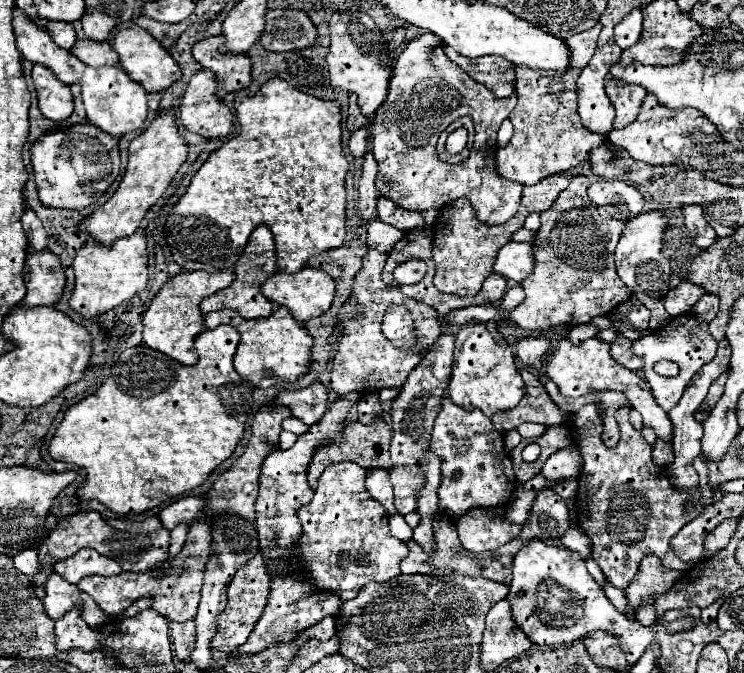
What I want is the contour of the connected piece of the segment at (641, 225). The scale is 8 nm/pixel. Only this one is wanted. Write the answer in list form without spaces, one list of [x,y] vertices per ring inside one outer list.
[[[652,210],[642,212],[632,218],[622,232],[622,238],[616,246],[616,270],[618,276],[634,290],[634,292],[668,292],[668,280],[672,270],[668,268],[668,258],[664,256],[664,230],[668,228],[686,228],[680,220],[682,216],[672,210]]]

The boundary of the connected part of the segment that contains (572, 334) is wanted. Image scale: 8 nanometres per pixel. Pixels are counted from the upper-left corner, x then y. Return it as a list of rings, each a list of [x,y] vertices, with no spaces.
[[[592,324],[574,326],[574,328],[570,328],[570,332],[568,332],[568,340],[574,342],[574,344],[582,344],[582,342],[586,342],[588,338],[594,338],[594,336],[598,336],[598,328],[594,328]]]

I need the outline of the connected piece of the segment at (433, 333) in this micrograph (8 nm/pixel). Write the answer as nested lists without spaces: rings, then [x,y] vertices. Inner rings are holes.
[[[368,250],[368,254],[364,256],[362,270],[354,278],[354,294],[340,310],[340,316],[338,316],[340,322],[336,326],[336,332],[342,332],[342,336],[340,336],[340,344],[338,344],[338,358],[332,360],[334,368],[330,372],[332,374],[332,382],[330,382],[332,390],[336,390],[338,394],[348,394],[348,392],[364,394],[366,388],[380,390],[380,388],[402,386],[406,382],[410,370],[420,364],[420,354],[416,350],[408,350],[408,352],[396,350],[382,336],[380,324],[382,324],[382,316],[388,306],[392,306],[392,304],[408,306],[408,310],[414,314],[418,342],[422,342],[422,348],[428,344],[434,344],[434,340],[438,340],[438,336],[442,334],[440,316],[436,314],[436,310],[432,306],[412,300],[412,298],[404,296],[400,290],[396,290],[394,286],[388,286],[382,282],[380,274],[386,264],[386,256],[388,254]]]

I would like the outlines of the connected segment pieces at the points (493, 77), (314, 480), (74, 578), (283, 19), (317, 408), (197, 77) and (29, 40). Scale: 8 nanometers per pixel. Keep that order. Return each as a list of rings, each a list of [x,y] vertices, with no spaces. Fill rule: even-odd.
[[[444,46],[444,54],[456,62],[464,72],[468,72],[476,82],[484,84],[498,98],[506,98],[514,92],[514,64],[500,56],[480,56],[480,58],[464,58],[454,52],[454,48]]]
[[[380,418],[374,420],[370,426],[364,426],[360,422],[348,422],[346,424],[346,432],[344,432],[346,440],[344,442],[334,442],[334,444],[326,444],[322,448],[318,448],[318,452],[314,454],[312,462],[310,462],[310,470],[308,470],[308,482],[312,488],[318,486],[318,478],[320,474],[334,462],[356,462],[358,466],[370,470],[370,468],[382,468],[382,470],[390,470],[394,464],[390,460],[388,454],[388,446],[392,440],[392,428]]]
[[[80,550],[78,554],[62,560],[60,564],[56,562],[54,572],[58,572],[64,580],[70,580],[70,584],[78,584],[84,576],[116,576],[122,572],[122,568],[112,558],[106,558],[94,550]]]
[[[268,10],[260,44],[272,52],[310,48],[316,42],[316,26],[300,10]]]
[[[314,382],[312,386],[298,390],[298,392],[282,392],[278,398],[274,398],[274,404],[288,406],[292,410],[292,416],[296,416],[304,424],[312,426],[326,412],[328,390],[320,382]]]
[[[200,70],[192,76],[186,94],[182,96],[182,124],[204,138],[226,138],[234,126],[234,114],[216,96],[218,82],[214,72]]]
[[[14,10],[14,34],[16,34],[16,48],[20,50],[22,58],[32,64],[42,64],[54,72],[54,76],[70,86],[82,78],[84,64],[70,52],[60,48],[52,42],[50,34],[36,26],[22,10]]]

